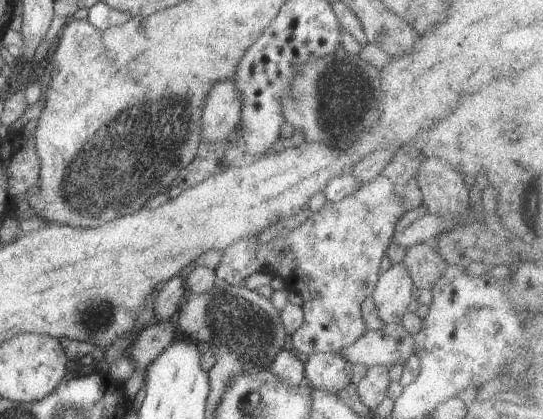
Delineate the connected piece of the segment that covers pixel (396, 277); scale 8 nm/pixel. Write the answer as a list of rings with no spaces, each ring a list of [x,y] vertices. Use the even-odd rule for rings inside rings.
[[[403,262],[392,265],[379,275],[372,293],[378,315],[387,324],[400,324],[415,302],[411,273]]]

